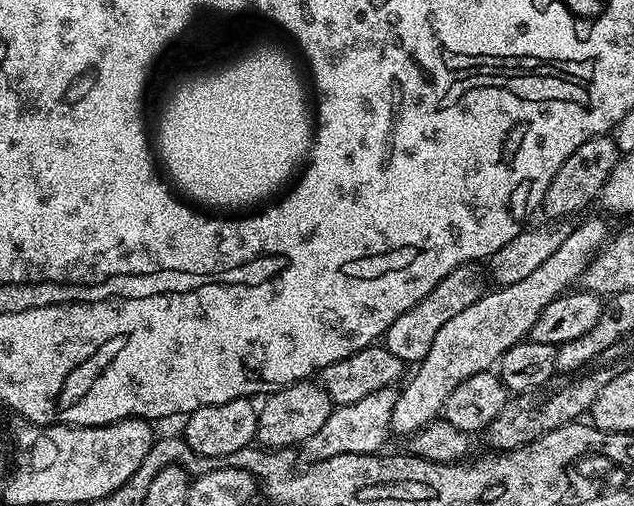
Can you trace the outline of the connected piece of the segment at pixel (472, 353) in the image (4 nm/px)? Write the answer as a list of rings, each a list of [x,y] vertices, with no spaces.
[[[598,216],[576,225],[574,229],[571,227],[556,254],[536,266],[528,278],[495,287],[495,292],[487,291],[479,300],[472,302],[468,310],[451,318],[436,334],[432,350],[428,350],[426,357],[415,367],[418,369],[414,377],[405,381],[406,389],[401,389],[392,412],[390,432],[409,438],[439,419],[448,402],[448,394],[452,394],[452,390],[456,390],[464,378],[491,371],[509,348],[527,339],[532,326],[536,326],[536,318],[544,314],[544,306],[548,306],[548,302],[557,296],[571,291],[581,281],[584,270],[593,262],[607,239],[606,224]]]

